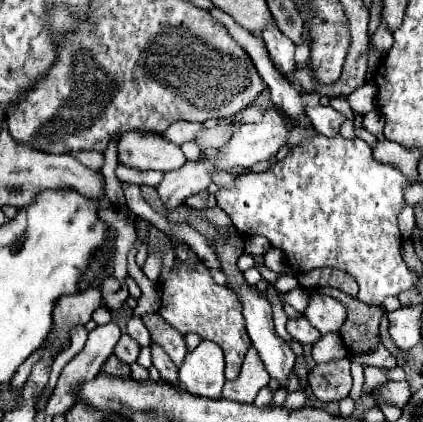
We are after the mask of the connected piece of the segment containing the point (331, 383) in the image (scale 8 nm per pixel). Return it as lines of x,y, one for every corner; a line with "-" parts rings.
344,357
314,365
308,373
308,387
320,401
340,401
348,397
352,389
350,361

